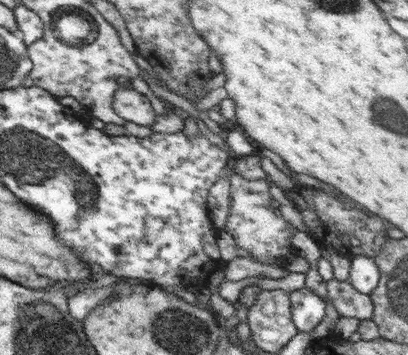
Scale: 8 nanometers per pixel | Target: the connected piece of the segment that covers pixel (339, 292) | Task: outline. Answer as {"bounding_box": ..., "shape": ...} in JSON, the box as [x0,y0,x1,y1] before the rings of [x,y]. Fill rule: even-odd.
{"bounding_box":[326,277,374,320],"shape":[[[333,277],[327,281],[326,291],[328,299],[341,316],[360,320],[372,319],[374,311],[372,298],[359,292],[349,281],[339,281]]]}

